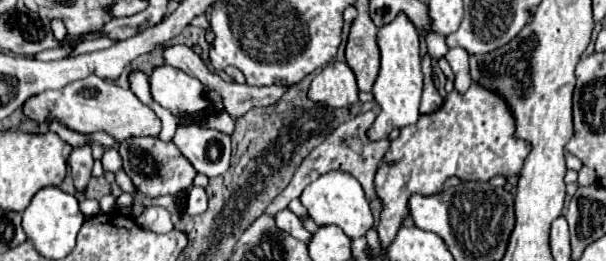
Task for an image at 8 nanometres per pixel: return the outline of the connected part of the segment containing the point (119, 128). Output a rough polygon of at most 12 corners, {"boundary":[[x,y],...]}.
{"boundary":[[99,76],[25,102],[81,134],[119,142],[159,136],[161,120],[131,90]]}

